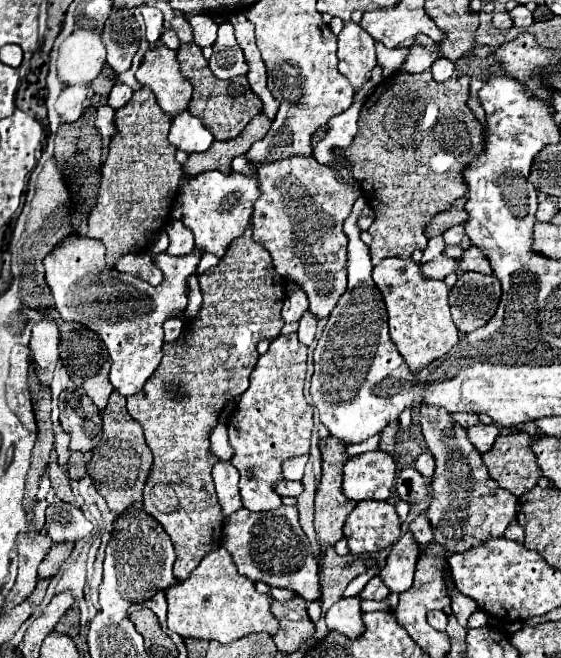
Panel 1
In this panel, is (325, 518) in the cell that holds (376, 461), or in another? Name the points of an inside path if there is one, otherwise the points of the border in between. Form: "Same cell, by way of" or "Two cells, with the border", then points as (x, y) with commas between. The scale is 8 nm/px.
Two cells, with the border (351, 457), (344, 465), (342, 491), (348, 499), (357, 502)

